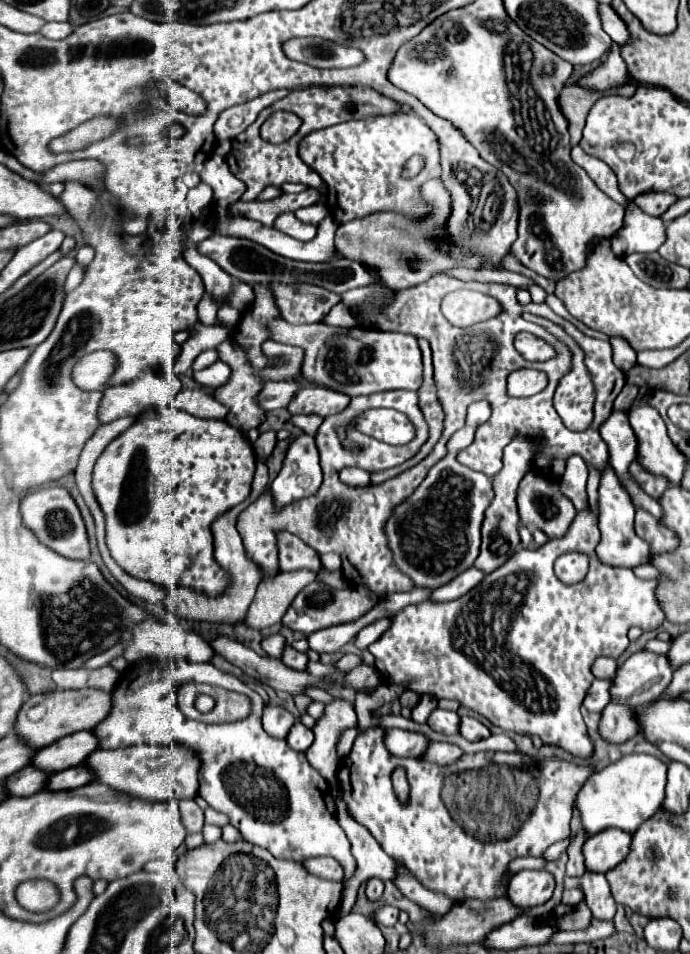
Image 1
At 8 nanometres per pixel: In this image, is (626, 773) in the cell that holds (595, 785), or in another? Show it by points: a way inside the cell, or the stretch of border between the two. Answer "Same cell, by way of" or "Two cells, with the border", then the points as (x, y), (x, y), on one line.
Same cell, by way of (611, 775)

